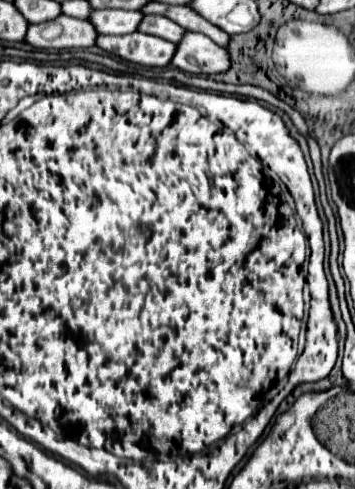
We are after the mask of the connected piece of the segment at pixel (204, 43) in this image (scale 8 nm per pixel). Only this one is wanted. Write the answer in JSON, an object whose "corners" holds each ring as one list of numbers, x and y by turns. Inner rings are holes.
{"corners":[[187,31,185,39,177,43,171,65,195,75,223,73,229,69,229,53,223,47,217,47,207,35]]}

